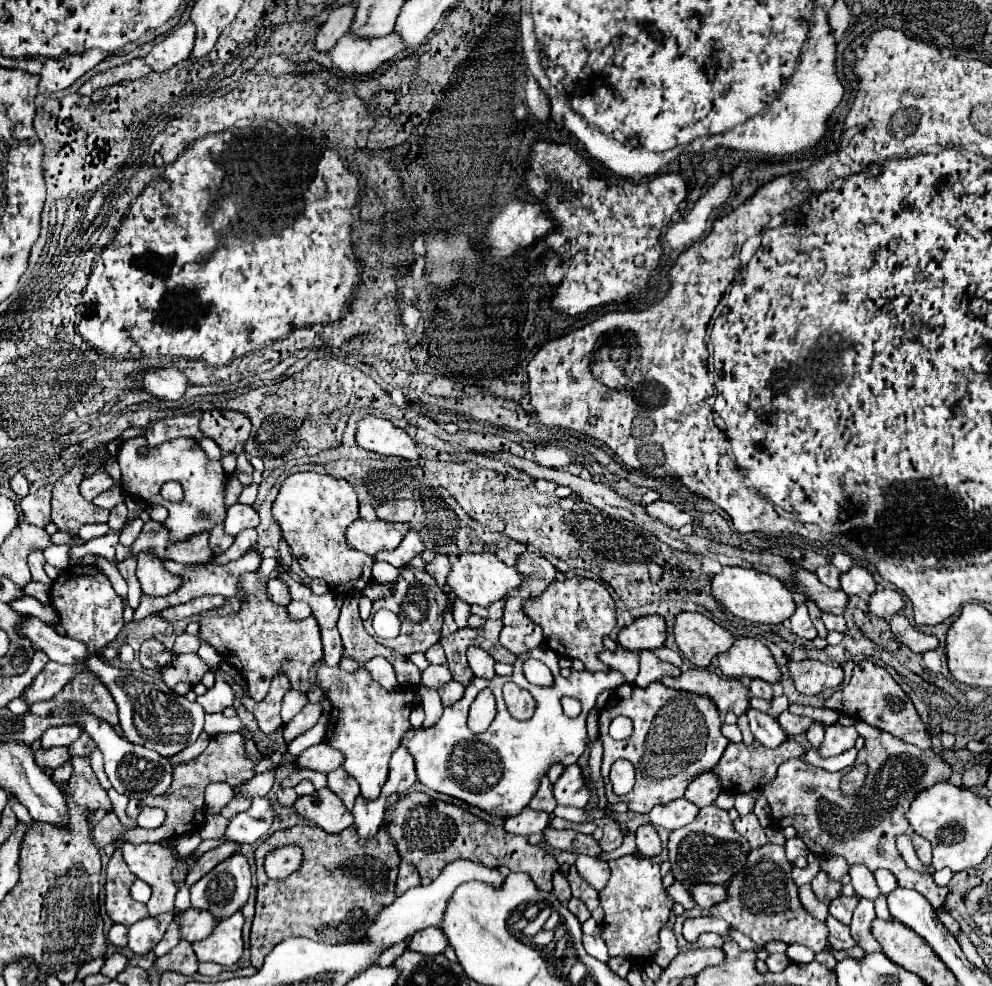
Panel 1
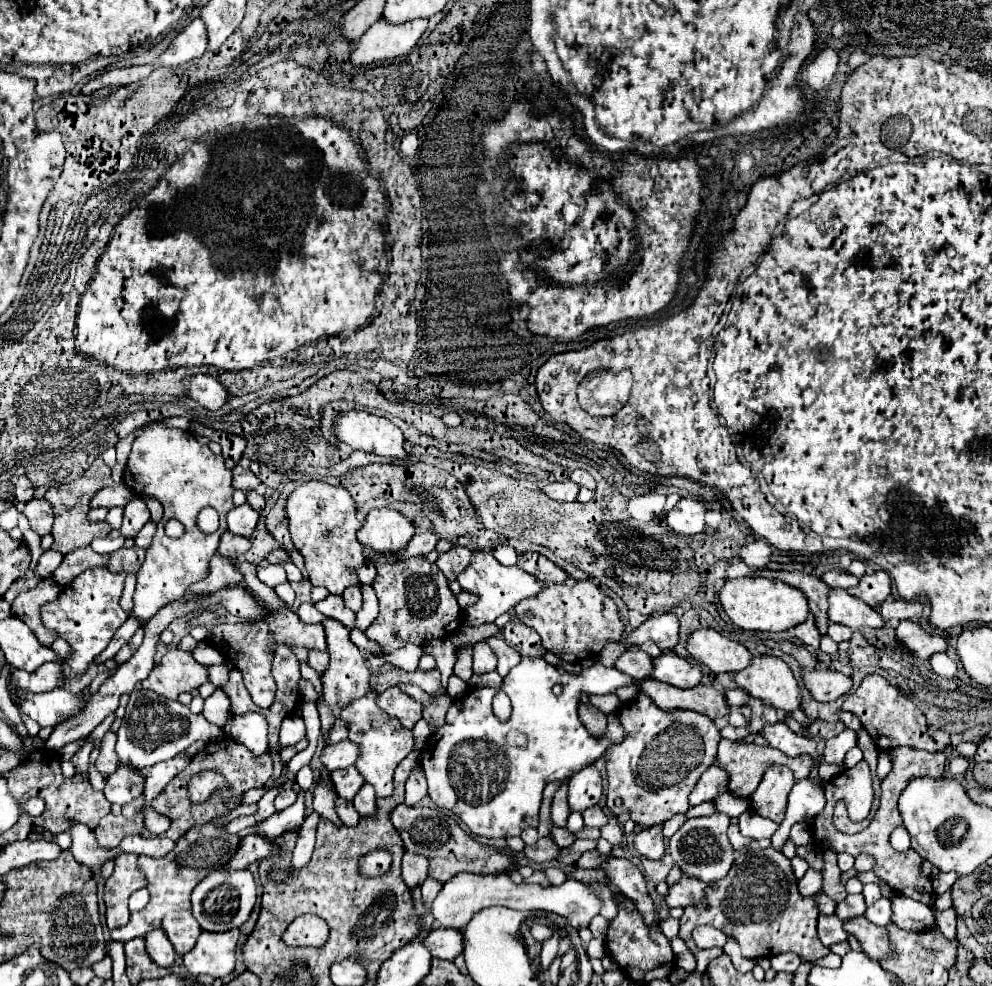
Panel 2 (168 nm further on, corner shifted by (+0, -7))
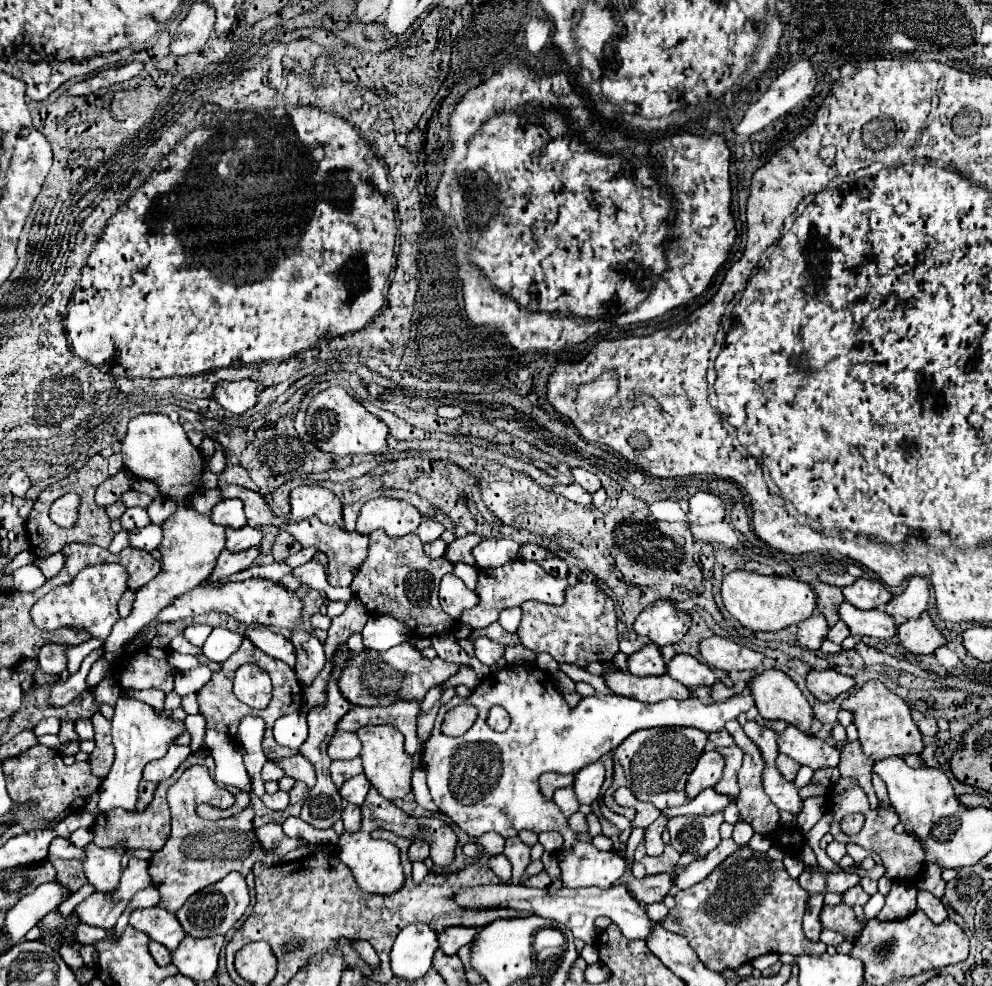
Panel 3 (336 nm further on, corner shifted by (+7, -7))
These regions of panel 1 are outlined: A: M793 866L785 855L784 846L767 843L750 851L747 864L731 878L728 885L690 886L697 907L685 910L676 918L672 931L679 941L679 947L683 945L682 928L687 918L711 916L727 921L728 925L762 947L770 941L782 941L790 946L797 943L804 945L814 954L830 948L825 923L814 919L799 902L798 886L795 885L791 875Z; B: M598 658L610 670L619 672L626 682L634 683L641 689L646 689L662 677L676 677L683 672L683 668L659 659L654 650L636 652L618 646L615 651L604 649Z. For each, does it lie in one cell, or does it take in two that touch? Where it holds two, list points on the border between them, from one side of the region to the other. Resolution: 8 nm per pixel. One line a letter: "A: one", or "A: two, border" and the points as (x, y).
A: two, border (726, 886), (727, 895), (721, 901), (710, 908), (702, 909), (697, 907)
B: two, border (638, 652), (638, 670), (634, 682)

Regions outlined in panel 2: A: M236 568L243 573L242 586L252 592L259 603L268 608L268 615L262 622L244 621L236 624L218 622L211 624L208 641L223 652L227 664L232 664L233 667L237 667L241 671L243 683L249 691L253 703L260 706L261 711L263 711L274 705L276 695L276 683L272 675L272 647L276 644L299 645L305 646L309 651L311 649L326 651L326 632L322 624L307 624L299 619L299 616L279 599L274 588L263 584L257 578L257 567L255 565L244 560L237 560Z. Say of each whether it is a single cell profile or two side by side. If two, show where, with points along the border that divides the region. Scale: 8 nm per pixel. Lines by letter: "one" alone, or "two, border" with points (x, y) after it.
A: one

